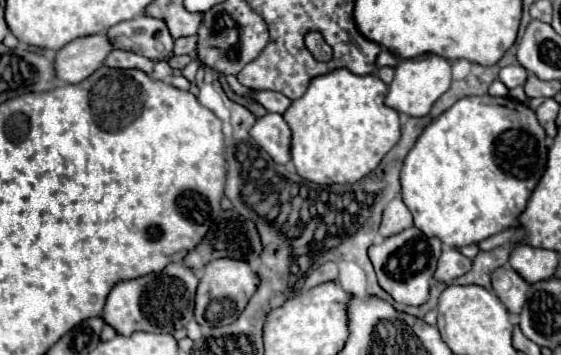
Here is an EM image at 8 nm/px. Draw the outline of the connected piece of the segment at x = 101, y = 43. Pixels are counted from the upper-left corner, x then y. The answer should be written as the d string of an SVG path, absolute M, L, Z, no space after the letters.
M104 34L74 38L54 56L56 78L78 84L104 64L108 52L112 52L112 44L108 44L108 36Z

